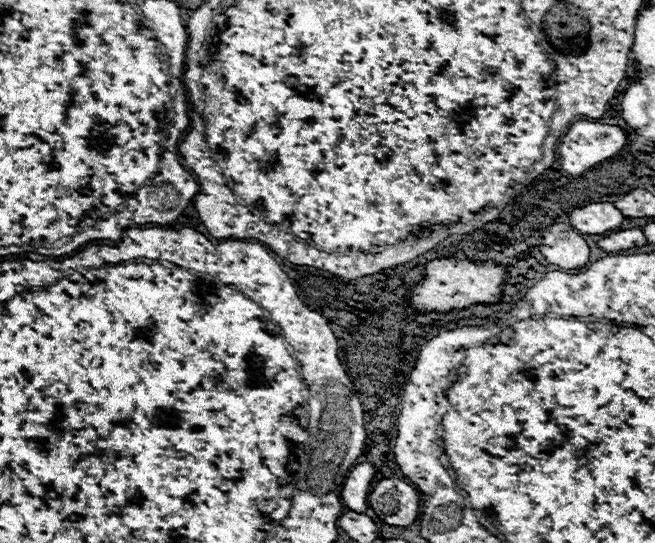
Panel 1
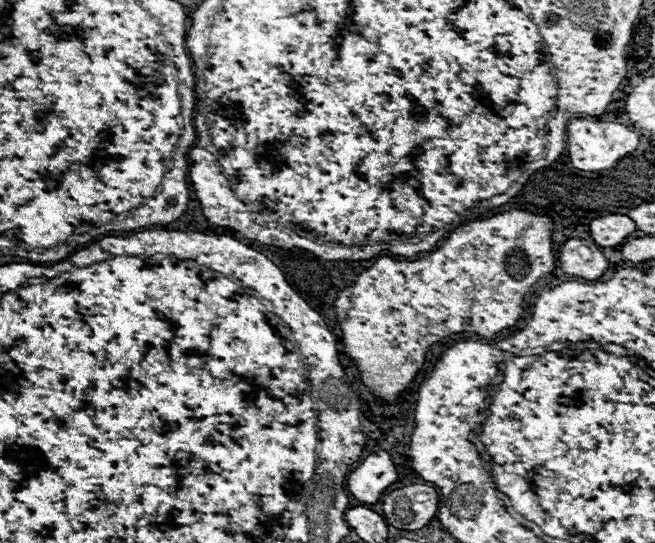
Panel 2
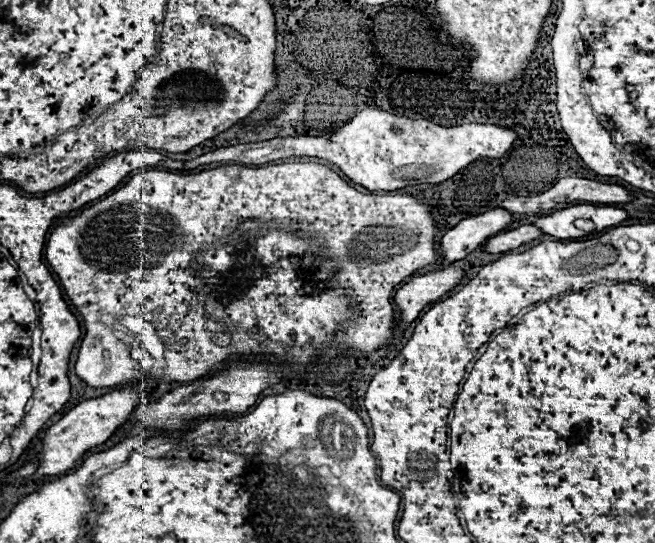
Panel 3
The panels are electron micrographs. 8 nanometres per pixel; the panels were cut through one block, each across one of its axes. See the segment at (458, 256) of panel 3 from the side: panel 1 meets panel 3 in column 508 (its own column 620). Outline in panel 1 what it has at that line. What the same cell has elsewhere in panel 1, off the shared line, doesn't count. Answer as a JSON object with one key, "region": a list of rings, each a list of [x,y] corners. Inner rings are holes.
{"region":[[[594,202],[570,212],[570,224],[580,234],[606,234],[620,228],[624,216],[612,202]]]}

